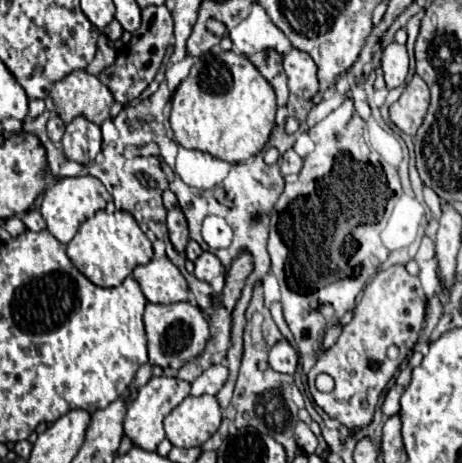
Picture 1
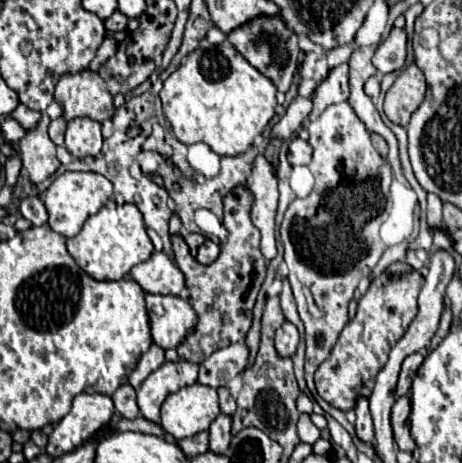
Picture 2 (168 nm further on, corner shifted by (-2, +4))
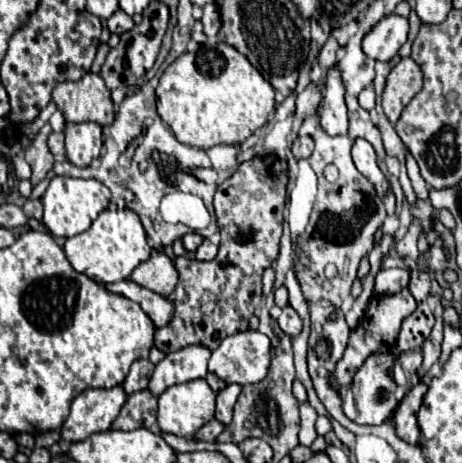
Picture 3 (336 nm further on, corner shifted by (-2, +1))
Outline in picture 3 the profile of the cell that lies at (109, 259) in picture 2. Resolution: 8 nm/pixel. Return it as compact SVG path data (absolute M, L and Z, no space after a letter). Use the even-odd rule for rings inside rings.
M105 209L93 221L93 225L65 241L65 255L75 271L85 273L97 283L115 283L131 275L131 271L149 259L151 247L147 245L147 235L141 219L131 209Z

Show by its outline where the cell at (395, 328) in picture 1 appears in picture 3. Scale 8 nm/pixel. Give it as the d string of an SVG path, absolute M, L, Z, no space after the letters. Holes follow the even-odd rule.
M403 289L401 293L395 293L395 295L373 295L357 329L351 331L347 351L345 351L343 359L339 361L339 367L335 367L335 375L331 375L331 383L335 383L337 389L345 387L347 383L351 383L351 375L355 375L355 371L363 365L363 359L367 359L367 355L371 355L371 351L391 351L397 343L401 321L405 317L409 317L415 311L415 307L417 305L415 305L415 299L409 293L409 289Z

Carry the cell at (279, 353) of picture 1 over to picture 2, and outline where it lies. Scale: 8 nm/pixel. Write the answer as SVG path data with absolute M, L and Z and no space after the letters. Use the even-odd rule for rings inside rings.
M285 322L275 334L275 350L279 358L291 358L299 344L299 332L291 322Z

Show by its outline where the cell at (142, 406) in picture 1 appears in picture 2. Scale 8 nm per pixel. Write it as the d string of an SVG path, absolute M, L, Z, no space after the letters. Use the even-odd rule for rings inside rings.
M165 362L151 372L137 390L137 404L141 416L153 424L159 424L159 410L167 394L173 394L185 386L197 382L197 366L191 362Z

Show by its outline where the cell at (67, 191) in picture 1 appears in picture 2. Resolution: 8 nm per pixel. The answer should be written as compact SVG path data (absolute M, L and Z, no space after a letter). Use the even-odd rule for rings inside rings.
M63 172L53 180L53 184L45 190L43 202L49 214L49 226L65 238L79 234L83 222L93 216L97 210L105 206L105 202L113 195L111 182L97 172Z

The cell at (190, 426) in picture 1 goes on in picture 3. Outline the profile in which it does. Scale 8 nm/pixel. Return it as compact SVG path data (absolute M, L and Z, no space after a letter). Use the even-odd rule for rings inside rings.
M205 379L173 385L159 397L157 421L161 431L193 437L215 415L215 393Z

